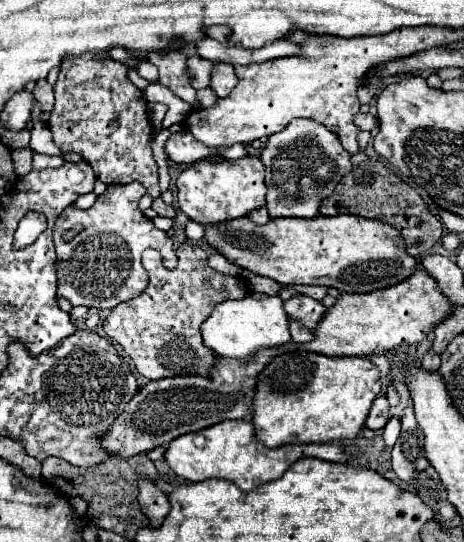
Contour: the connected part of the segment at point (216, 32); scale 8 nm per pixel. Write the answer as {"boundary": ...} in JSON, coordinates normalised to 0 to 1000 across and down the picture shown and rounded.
{"boundary":[[[470,46],[470,48],[457,48],[453,52],[444,52],[442,59],[453,70],[459,70],[463,74],[470,74],[483,79],[483,77],[489,77],[491,66],[496,65],[498,55],[489,48]]]}

